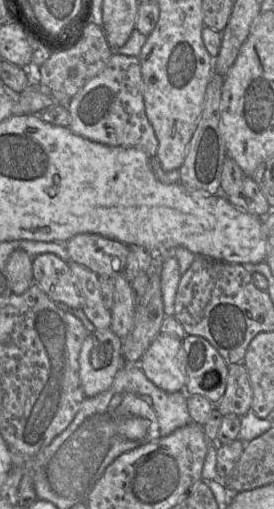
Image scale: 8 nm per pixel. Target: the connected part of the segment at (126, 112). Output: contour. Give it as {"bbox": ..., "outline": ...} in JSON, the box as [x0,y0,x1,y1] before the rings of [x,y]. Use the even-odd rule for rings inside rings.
{"bbox":[67,53,158,158],"outline":[[[113,53],[103,70],[67,103],[69,128],[90,141],[125,148],[136,148],[149,158],[157,153],[158,140],[147,119],[138,57]]]}

